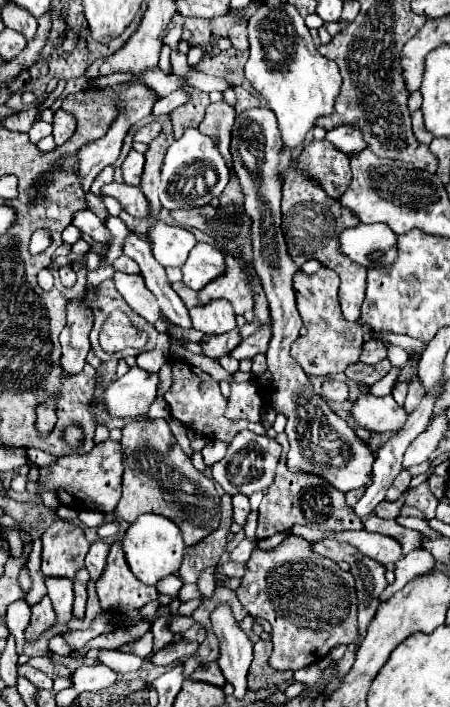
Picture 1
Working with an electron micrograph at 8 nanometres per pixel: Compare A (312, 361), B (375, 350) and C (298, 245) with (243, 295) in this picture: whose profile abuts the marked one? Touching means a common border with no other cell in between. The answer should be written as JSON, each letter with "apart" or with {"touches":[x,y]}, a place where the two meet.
{"A":"apart","B":"apart","C":"apart"}

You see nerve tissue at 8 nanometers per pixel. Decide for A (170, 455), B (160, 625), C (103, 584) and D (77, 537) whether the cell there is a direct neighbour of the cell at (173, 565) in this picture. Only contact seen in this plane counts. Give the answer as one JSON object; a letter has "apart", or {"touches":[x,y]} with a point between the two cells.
{"A":{"touches":[168,519]},"B":"apart","C":{"touches":[131,569]},"D":"apart"}

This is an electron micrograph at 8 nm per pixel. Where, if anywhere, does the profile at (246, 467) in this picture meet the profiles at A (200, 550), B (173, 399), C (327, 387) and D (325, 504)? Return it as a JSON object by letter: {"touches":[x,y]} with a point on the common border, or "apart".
{"A":{"touches":[227,493]},"B":{"touches":[249,430]},"C":"apart","D":{"touches":[278,462]}}

